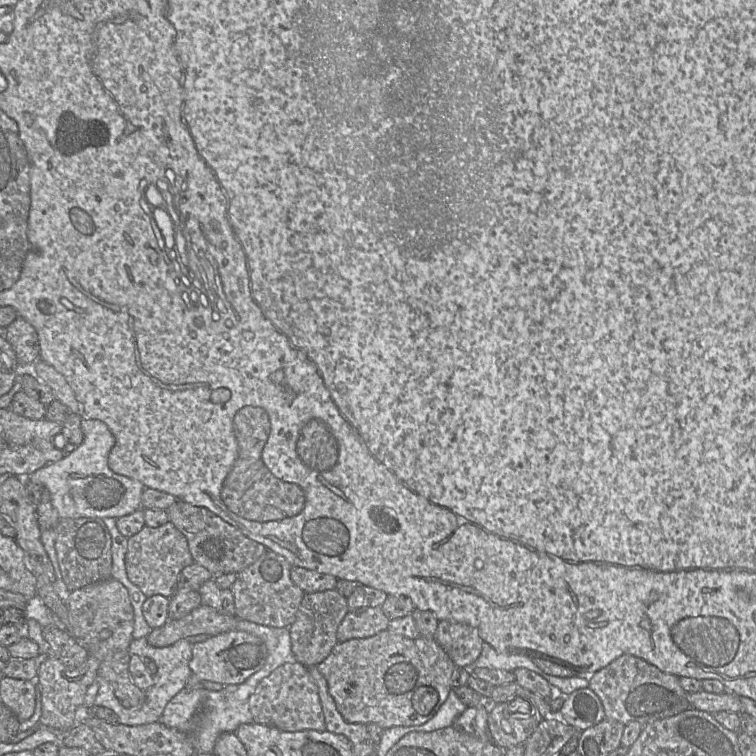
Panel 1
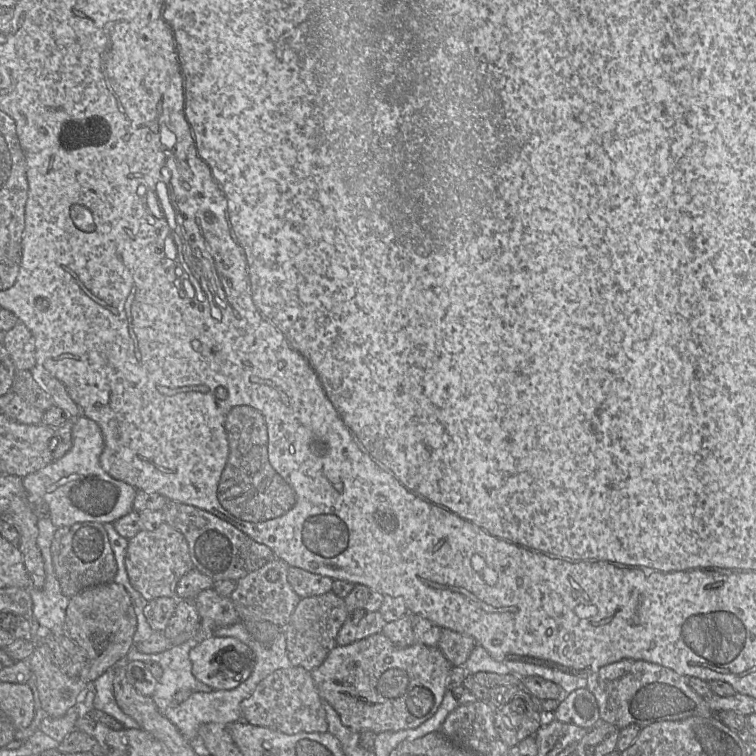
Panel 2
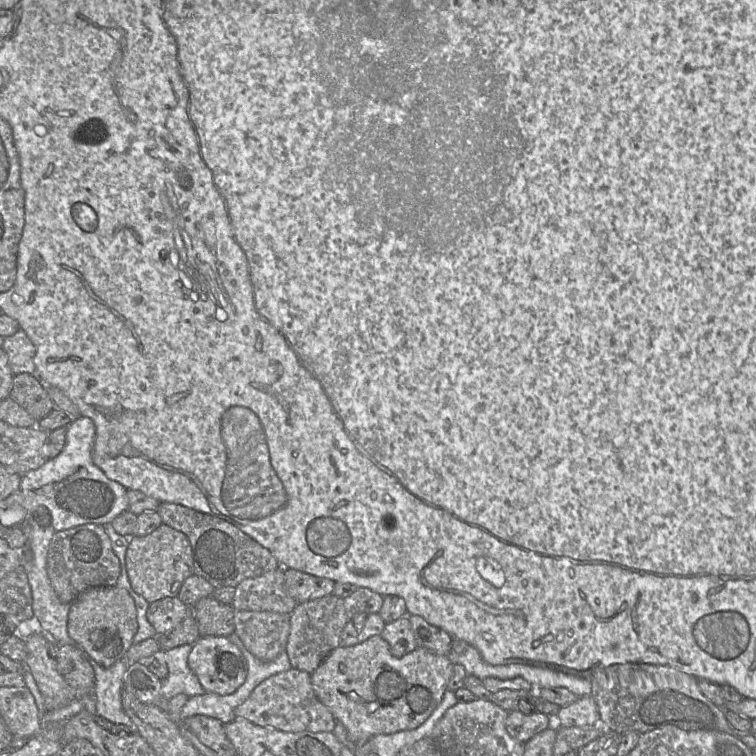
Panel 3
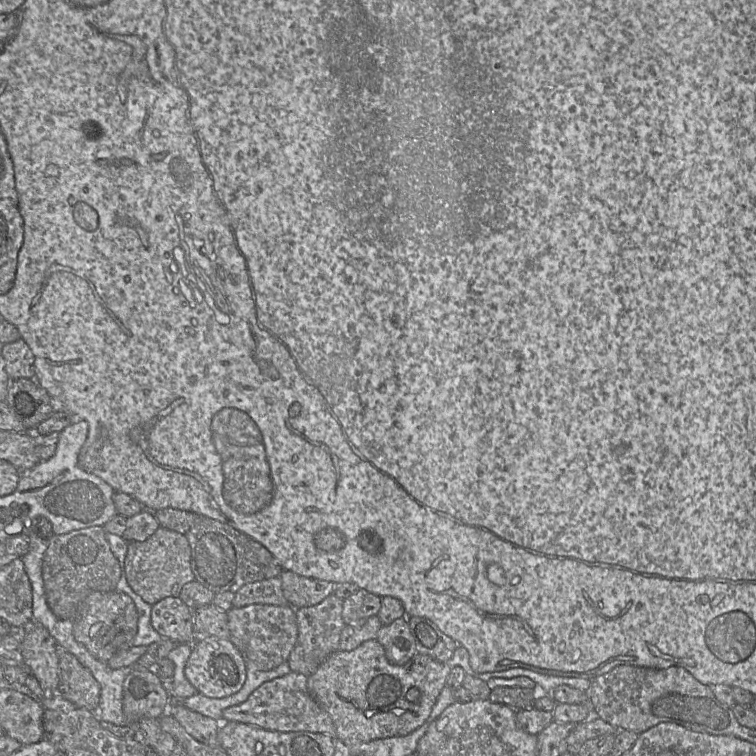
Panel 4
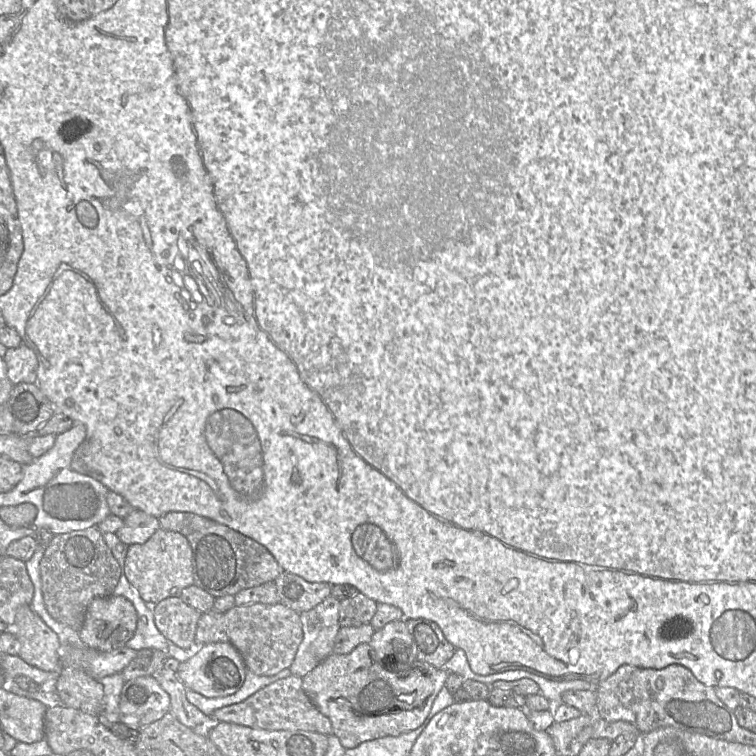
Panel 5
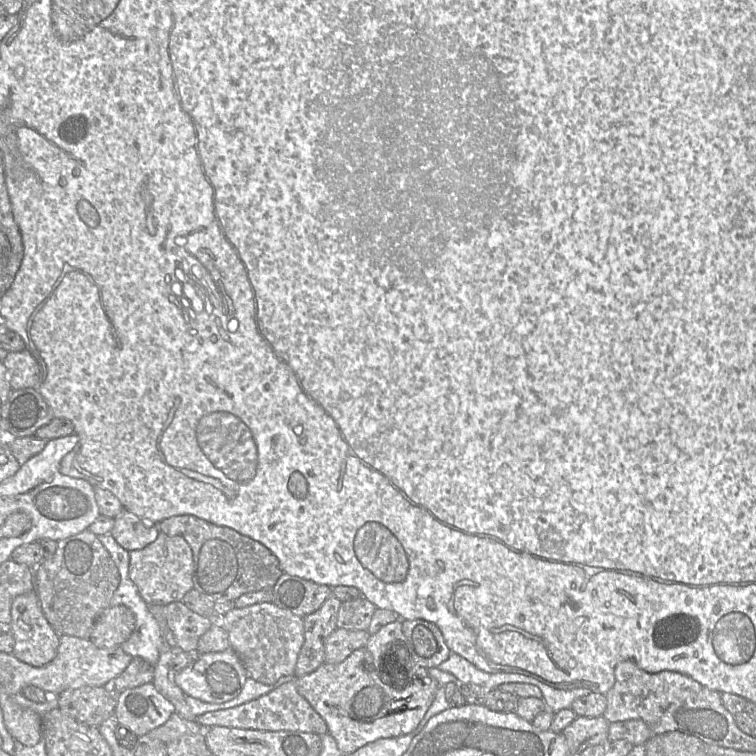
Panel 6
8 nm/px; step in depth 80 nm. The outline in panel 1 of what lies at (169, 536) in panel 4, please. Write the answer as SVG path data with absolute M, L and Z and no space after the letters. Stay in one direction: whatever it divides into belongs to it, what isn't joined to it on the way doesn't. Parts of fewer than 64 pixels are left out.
M170 521L159 527L145 525L140 532L128 538L125 556L127 577L146 597L172 597L177 590L180 572L193 562L186 537Z

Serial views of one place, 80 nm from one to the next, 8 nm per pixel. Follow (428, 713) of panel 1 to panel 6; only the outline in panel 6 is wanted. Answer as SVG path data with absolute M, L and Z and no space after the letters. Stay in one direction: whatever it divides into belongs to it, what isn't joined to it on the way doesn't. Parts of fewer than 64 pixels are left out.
M366 647L353 651L344 661L323 663L315 671L295 679L298 692L324 719L328 733L334 737L342 754L355 752L362 746L381 738L398 737L416 729L431 706L440 687L428 674L427 667L414 666L404 670L389 670L379 667Z

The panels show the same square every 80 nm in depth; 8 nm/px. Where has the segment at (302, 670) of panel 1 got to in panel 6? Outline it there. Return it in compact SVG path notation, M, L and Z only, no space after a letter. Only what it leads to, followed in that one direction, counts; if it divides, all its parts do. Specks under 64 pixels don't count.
M295 680L286 682L274 690L239 706L197 716L196 721L203 729L212 726L225 726L262 731L301 731L318 735L324 735L328 732L324 719L298 692Z

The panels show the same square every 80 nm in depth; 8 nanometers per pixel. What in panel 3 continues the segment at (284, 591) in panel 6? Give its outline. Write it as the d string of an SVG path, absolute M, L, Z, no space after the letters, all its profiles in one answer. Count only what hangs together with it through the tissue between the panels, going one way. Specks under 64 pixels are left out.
M285 568L285 586L288 593L298 602L321 598L333 593L335 582L296 569Z

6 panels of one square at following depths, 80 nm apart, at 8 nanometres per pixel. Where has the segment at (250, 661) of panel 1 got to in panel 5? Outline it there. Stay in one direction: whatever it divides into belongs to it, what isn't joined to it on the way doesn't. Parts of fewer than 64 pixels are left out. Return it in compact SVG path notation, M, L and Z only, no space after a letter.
M214 642L199 645L192 650L192 656L180 663L178 679L188 690L198 692L207 698L225 697L236 693L244 684L247 667L240 652L228 642Z

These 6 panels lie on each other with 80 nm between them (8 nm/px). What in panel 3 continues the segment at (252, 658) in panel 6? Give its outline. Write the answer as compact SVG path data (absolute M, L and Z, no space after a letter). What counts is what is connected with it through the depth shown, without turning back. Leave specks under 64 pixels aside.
M239 610L234 622L234 633L257 659L269 662L286 650L290 614Z

